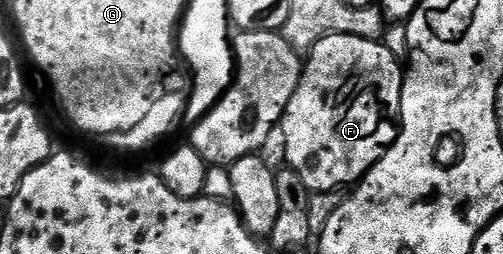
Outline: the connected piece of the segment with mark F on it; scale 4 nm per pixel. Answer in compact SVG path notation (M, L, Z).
M340 33L319 39L319 43L315 43L315 47L309 50L307 60L301 70L299 87L295 91L295 95L291 95L291 103L287 103L287 111L281 117L279 133L285 136L285 157L289 160L286 161L288 166L296 170L303 179L303 183L307 183L310 191L318 195L323 192L340 190L344 187L343 185L350 184L349 186L352 186L354 183L360 182L361 178L365 176L365 172L391 148L395 143L401 124L401 100L403 99L405 78L402 62L392 54L389 46L380 40L372 41L366 37L357 37L353 33Z

